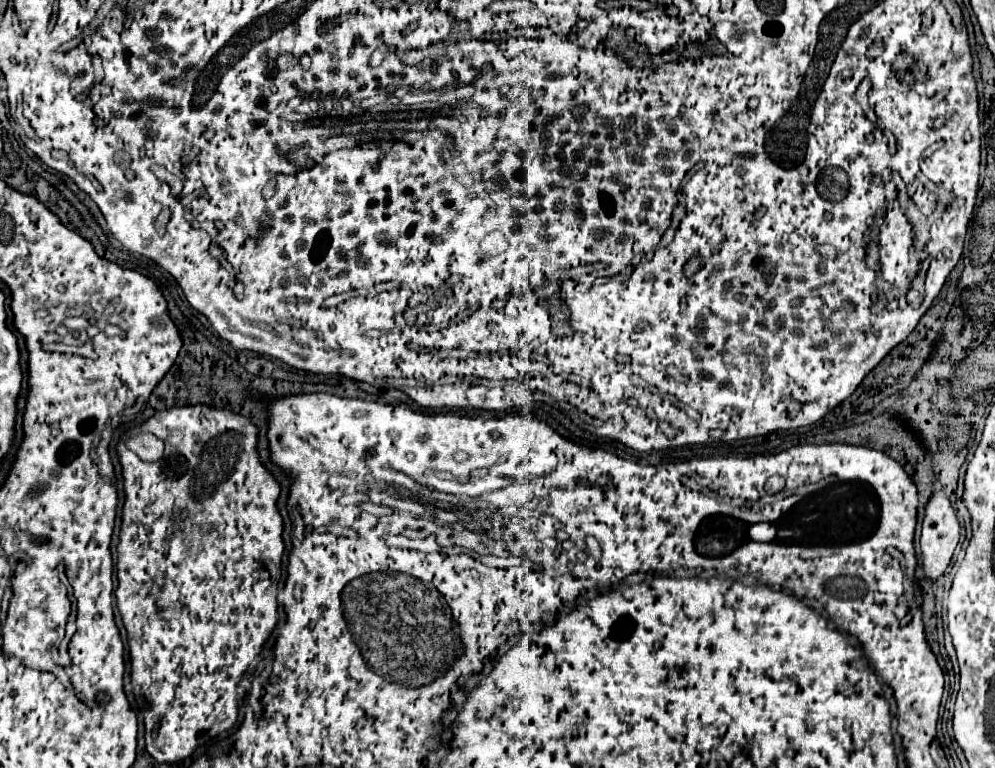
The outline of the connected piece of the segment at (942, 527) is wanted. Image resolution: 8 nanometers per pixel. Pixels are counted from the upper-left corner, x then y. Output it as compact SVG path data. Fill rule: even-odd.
M936 491L928 505L926 517L922 523L922 571L924 575L936 583L936 579L950 565L952 553L958 545L960 523L956 519L956 511L952 509L944 491Z

